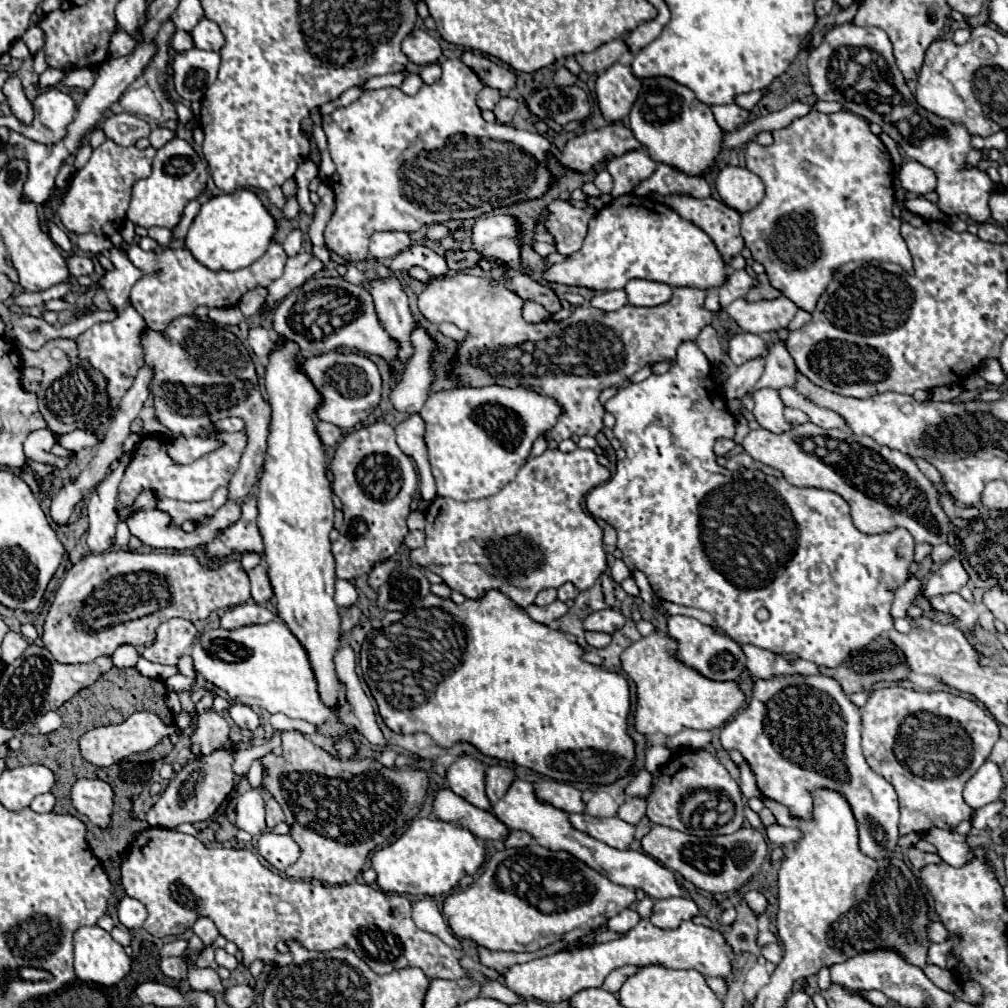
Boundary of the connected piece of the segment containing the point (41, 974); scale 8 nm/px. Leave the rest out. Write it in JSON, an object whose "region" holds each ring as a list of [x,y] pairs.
{"region":[[[24,967],[22,971],[20,971],[20,977],[22,979],[26,979],[26,981],[42,981],[42,979],[48,979],[48,977],[52,977],[48,971],[44,971],[44,969],[32,969],[32,967]]]}

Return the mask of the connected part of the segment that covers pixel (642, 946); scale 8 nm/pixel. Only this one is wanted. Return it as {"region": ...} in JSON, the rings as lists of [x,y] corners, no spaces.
{"region":[[[640,919],[640,923],[624,933],[622,937],[600,943],[600,945],[584,945],[574,951],[558,951],[548,957],[538,957],[522,965],[512,965],[504,979],[506,987],[524,999],[538,999],[544,1003],[562,1003],[568,1001],[574,993],[588,987],[602,987],[604,979],[618,967],[624,965],[660,965],[666,969],[696,969],[702,975],[726,977],[730,973],[732,951],[726,945],[722,933],[708,929],[704,925],[696,925],[692,921],[684,921],[676,929],[660,929],[654,927],[648,919]]]}

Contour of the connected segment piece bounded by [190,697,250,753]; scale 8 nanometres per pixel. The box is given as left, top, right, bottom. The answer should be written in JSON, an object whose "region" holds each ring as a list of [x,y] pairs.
{"region":[[[204,697],[196,703],[196,713],[190,733],[190,751],[192,753],[212,753],[218,749],[248,749],[248,741],[232,741],[230,725],[224,717],[212,711],[212,697]]]}

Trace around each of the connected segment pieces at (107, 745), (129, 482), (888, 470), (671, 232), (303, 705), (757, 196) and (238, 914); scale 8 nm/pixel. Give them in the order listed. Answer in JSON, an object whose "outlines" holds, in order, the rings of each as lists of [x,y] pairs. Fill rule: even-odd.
{"outlines":[[[[140,711],[140,713],[134,713],[132,717],[128,717],[128,721],[120,723],[120,725],[96,727],[96,729],[90,729],[88,733],[84,733],[80,737],[80,753],[88,763],[92,763],[96,767],[110,767],[110,765],[122,761],[124,757],[128,757],[130,753],[152,749],[164,737],[168,737],[176,745],[180,741],[180,735],[182,735],[182,731],[176,723],[166,725],[158,715],[154,715],[150,711]]],[[[218,433],[214,435],[214,439],[224,441],[224,447],[212,451],[206,457],[196,459],[196,463],[192,465],[174,465],[172,459],[167,454],[167,444],[169,441],[160,437],[144,437],[134,451],[134,457],[124,473],[124,479],[120,483],[118,489],[118,503],[122,507],[130,505],[136,495],[140,493],[142,487],[148,487],[154,493],[160,493],[164,497],[170,499],[178,499],[178,501],[204,501],[210,499],[212,493],[222,487],[228,485],[228,481],[232,479],[232,475],[238,469],[238,461],[242,455],[242,449],[246,445],[246,435],[244,433]]],[[[806,423],[804,427],[802,425],[792,427],[788,433],[782,435],[774,435],[766,429],[750,431],[742,447],[756,461],[762,461],[782,471],[782,475],[792,485],[828,489],[844,497],[852,509],[852,521],[856,529],[862,533],[876,535],[904,527],[910,531],[916,543],[930,543],[930,545],[944,543],[950,533],[950,519],[940,505],[940,493],[934,487],[934,483],[916,467],[914,459],[900,451],[882,447],[866,435],[854,435],[852,431],[848,431],[846,435],[846,431],[842,429],[824,431],[812,423]],[[816,435],[822,437],[834,435],[834,441],[850,441],[850,449],[846,451],[848,455],[844,455],[846,463],[828,465],[816,453],[804,451],[802,441],[812,439]]],[[[624,195],[616,197],[610,205],[602,207],[596,217],[592,217],[588,235],[584,239],[584,245],[574,255],[566,257],[562,263],[554,263],[544,269],[542,277],[550,283],[564,283],[574,287],[588,287],[594,291],[610,291],[610,289],[622,289],[630,279],[650,279],[660,281],[672,287],[718,287],[726,279],[726,265],[712,243],[712,239],[692,221],[684,221],[674,209],[670,209],[664,203],[656,203],[650,197],[638,197],[638,195]]],[[[278,621],[244,625],[232,631],[220,627],[204,631],[192,645],[192,663],[204,681],[226,691],[232,701],[260,707],[268,713],[284,713],[292,719],[320,725],[332,717],[346,717],[350,709],[346,701],[340,701],[338,709],[322,705],[306,651],[290,629]]],[[[724,167],[718,173],[716,189],[722,201],[738,213],[754,209],[764,199],[764,183],[760,181],[760,177],[756,177],[752,171],[744,167]]],[[[150,827],[136,837],[128,857],[122,861],[122,887],[124,891],[144,903],[148,919],[144,929],[154,937],[182,935],[200,917],[208,917],[220,929],[228,941],[236,943],[242,951],[242,965],[250,967],[256,959],[264,965],[278,961],[280,965],[291,963],[290,953],[279,953],[276,943],[288,937],[298,939],[304,947],[314,951],[352,949],[376,975],[386,975],[404,967],[420,967],[430,979],[458,979],[472,975],[458,965],[458,957],[452,947],[444,945],[436,935],[426,933],[412,921],[412,903],[404,895],[386,895],[368,884],[351,883],[324,885],[318,880],[284,879],[278,873],[266,869],[252,851],[246,849],[208,849],[196,837],[174,833],[168,829]]]]}

